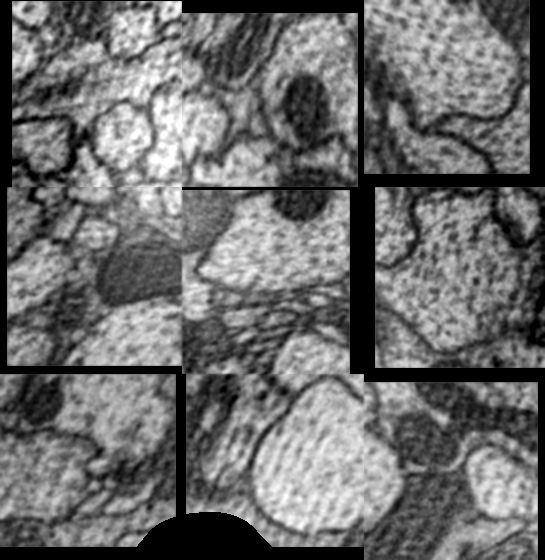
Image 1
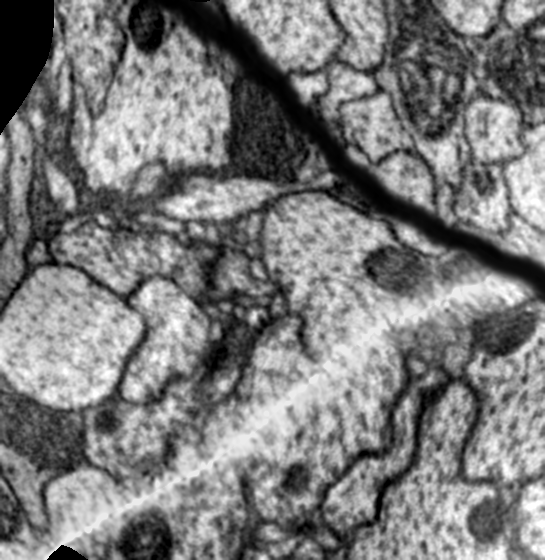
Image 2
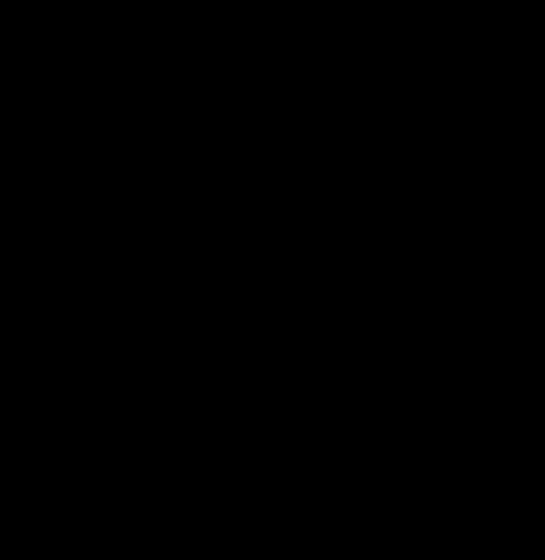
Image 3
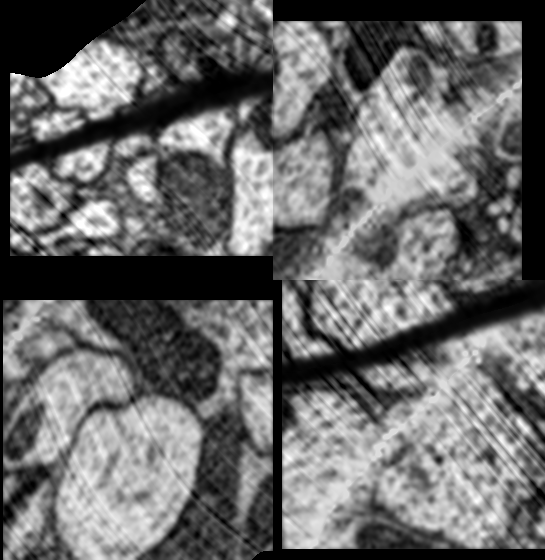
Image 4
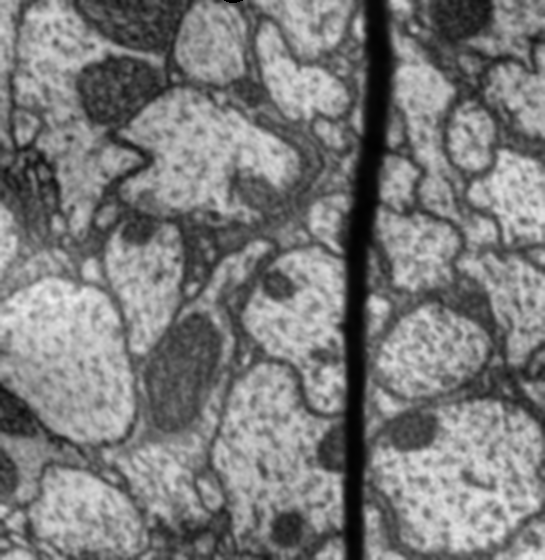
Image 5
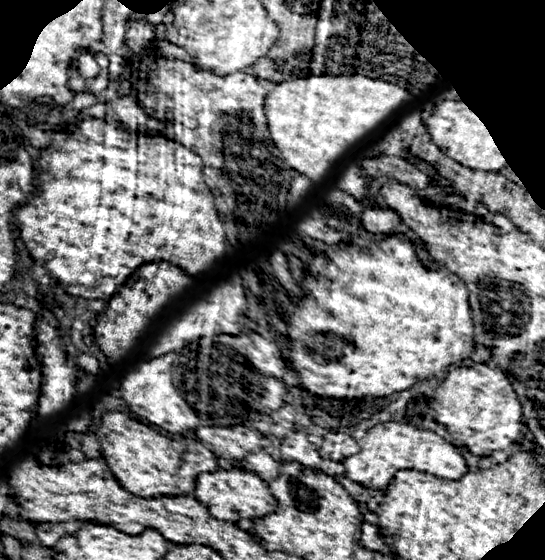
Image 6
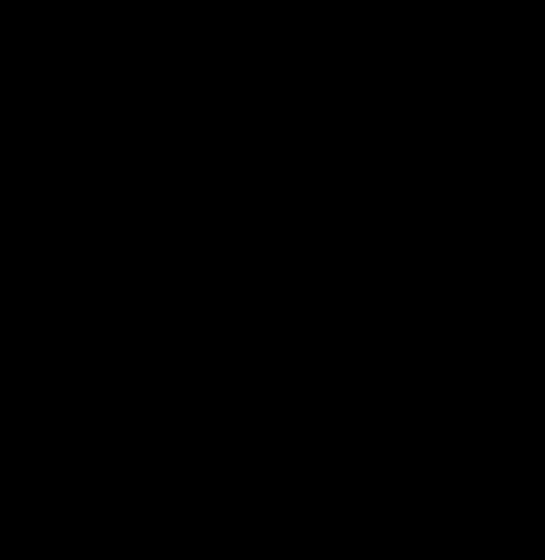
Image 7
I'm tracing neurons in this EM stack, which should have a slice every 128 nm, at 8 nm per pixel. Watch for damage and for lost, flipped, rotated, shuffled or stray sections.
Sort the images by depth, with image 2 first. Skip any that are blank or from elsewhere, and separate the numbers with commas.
2, 1, 4, 6, 5

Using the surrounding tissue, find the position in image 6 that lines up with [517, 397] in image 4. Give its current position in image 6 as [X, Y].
[31, 185]

